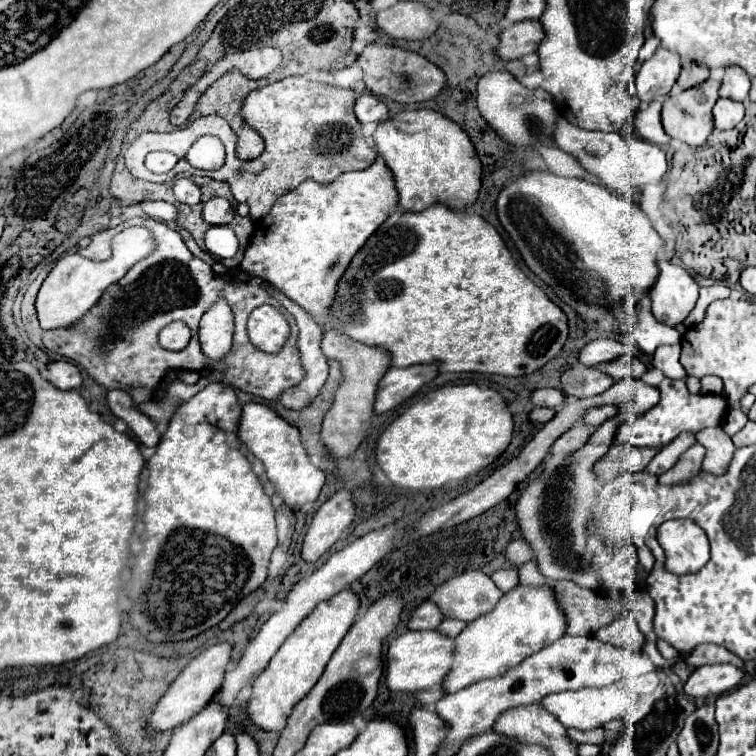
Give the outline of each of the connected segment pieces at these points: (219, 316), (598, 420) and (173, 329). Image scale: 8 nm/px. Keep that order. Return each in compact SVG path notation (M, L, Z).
M216 301L200 319L200 345L208 359L222 359L232 347L232 333L234 333L234 315L228 303Z
M606 405L606 407L594 407L594 409L588 409L588 411L586 411L586 415L582 417L582 423L598 427L598 425L602 425L604 421L612 419L616 413L618 413L618 407L612 407L612 405Z
M174 321L174 323L166 325L160 333L160 345L170 351L184 349L188 345L188 341L190 341L190 329L184 321Z

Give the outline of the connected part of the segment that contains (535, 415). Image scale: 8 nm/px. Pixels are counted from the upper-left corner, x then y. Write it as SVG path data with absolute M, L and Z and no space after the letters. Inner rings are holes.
M536 407L536 409L530 413L530 419L532 419L532 423L536 423L536 425L544 425L544 423L548 423L554 415L556 415L556 411L554 411L554 409Z

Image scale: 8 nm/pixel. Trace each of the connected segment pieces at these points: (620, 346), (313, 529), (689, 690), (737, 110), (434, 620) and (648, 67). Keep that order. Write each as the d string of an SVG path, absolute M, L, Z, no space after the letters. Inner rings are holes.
M596 339L590 341L582 351L580 351L580 363L586 367L596 367L600 363L614 361L616 357L624 355L628 349L624 343L614 341L614 339Z
M338 489L316 511L302 545L302 559L316 563L350 527L356 517L356 505L348 489Z
M720 663L720 665L702 665L696 667L688 681L684 683L684 693L688 697L716 697L722 695L730 689L734 689L744 677L744 671L728 665L728 663Z
M718 99L714 107L714 129L716 131L726 131L734 129L740 121L744 119L744 105L736 103L732 99Z
M424 601L408 619L406 627L410 631L422 631L422 629L438 629L438 625L442 623L442 615L440 609L434 603Z
M658 49L636 73L636 95L642 103L652 103L656 95L668 95L682 69L680 55Z

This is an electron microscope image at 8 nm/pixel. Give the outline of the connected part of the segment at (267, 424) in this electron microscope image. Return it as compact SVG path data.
M262 403L242 405L240 441L246 445L246 449L256 459L260 459L264 463L268 479L276 483L278 493L284 497L284 503L288 507L298 511L318 499L326 475L310 463L306 449L300 441L300 431L294 425L290 425L288 421L284 421L274 409L270 409L268 405L262 405Z

